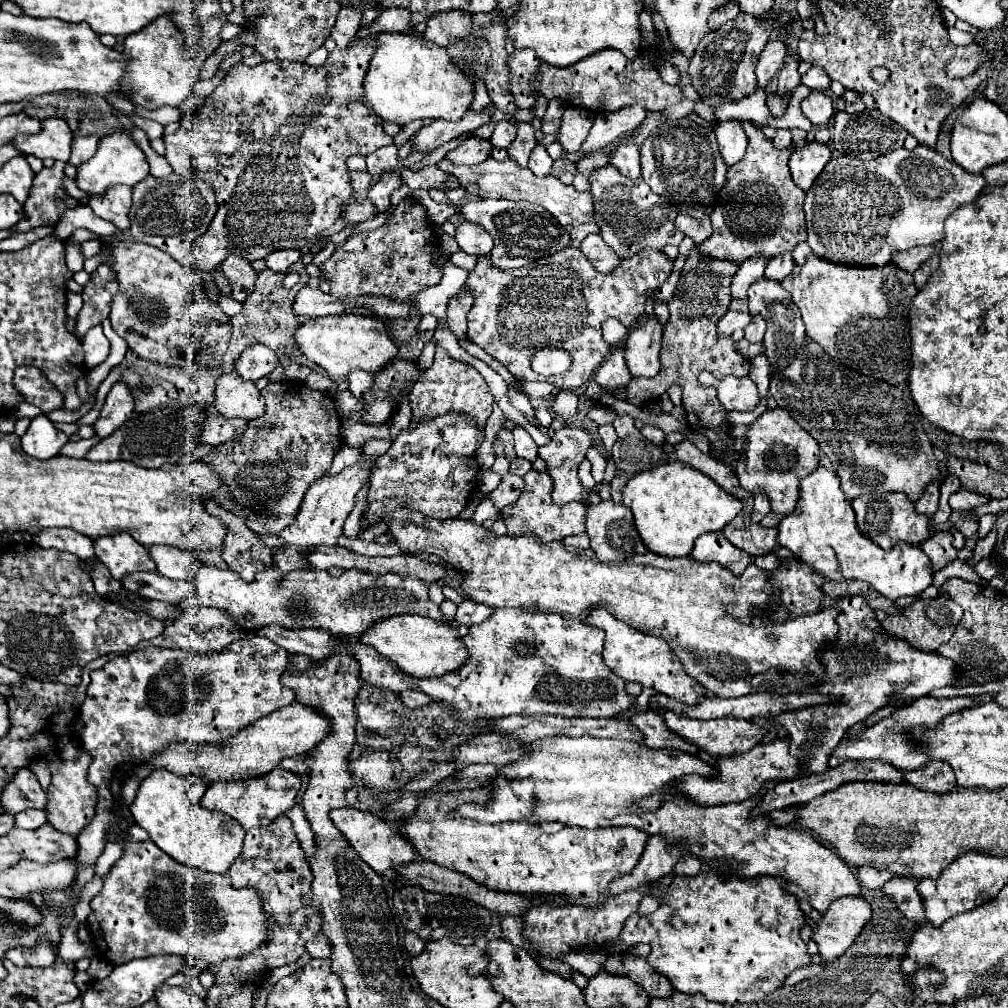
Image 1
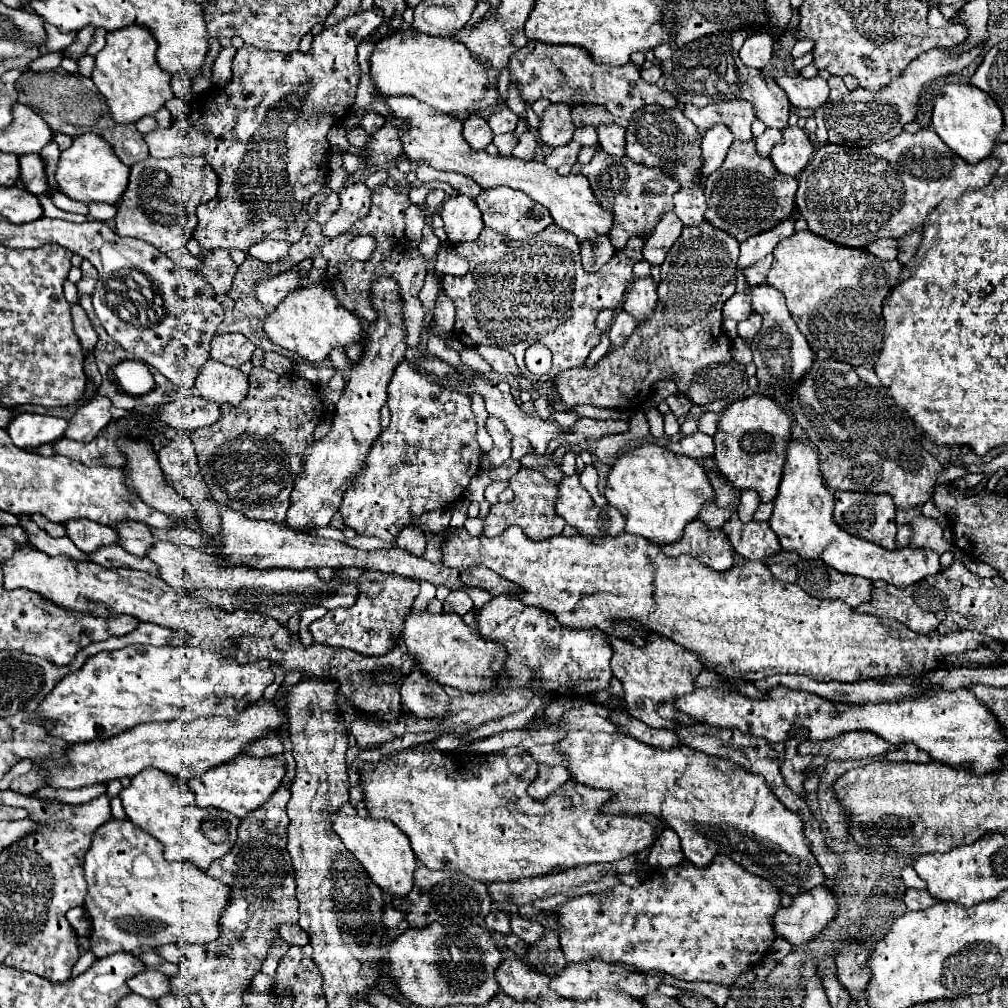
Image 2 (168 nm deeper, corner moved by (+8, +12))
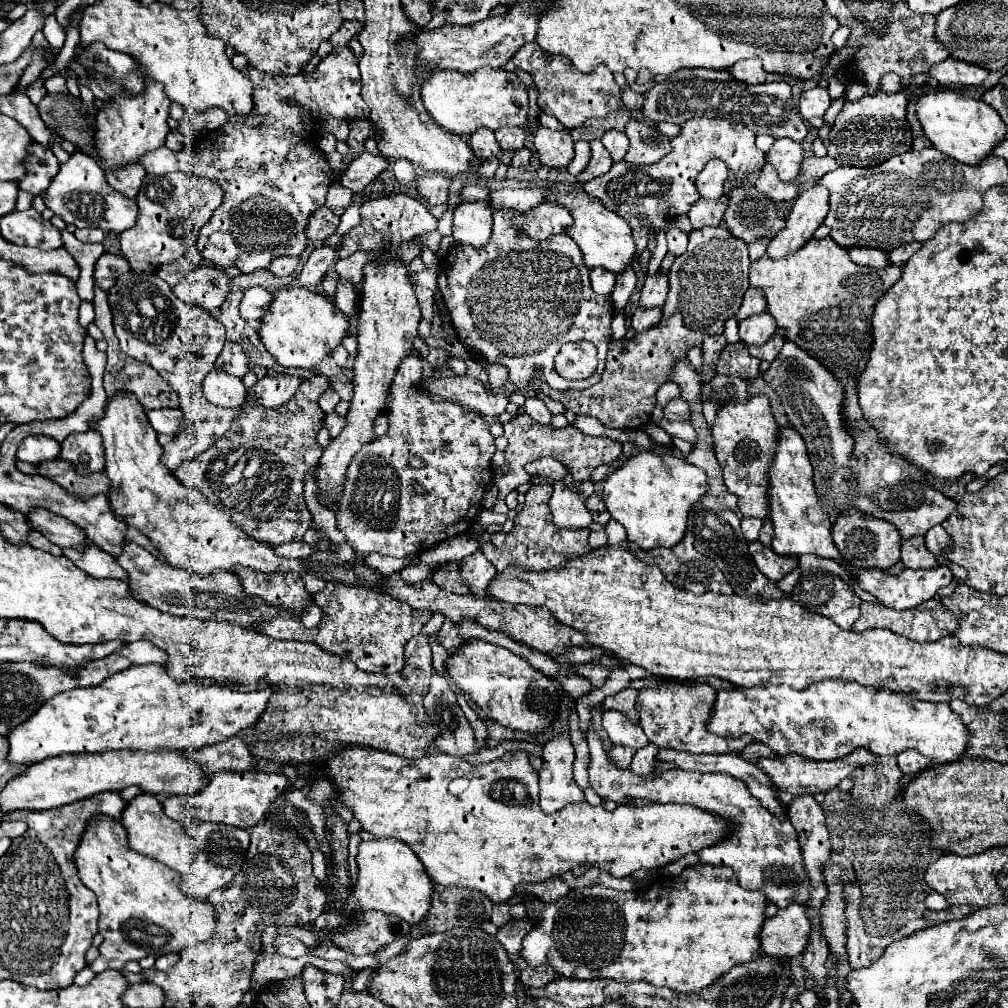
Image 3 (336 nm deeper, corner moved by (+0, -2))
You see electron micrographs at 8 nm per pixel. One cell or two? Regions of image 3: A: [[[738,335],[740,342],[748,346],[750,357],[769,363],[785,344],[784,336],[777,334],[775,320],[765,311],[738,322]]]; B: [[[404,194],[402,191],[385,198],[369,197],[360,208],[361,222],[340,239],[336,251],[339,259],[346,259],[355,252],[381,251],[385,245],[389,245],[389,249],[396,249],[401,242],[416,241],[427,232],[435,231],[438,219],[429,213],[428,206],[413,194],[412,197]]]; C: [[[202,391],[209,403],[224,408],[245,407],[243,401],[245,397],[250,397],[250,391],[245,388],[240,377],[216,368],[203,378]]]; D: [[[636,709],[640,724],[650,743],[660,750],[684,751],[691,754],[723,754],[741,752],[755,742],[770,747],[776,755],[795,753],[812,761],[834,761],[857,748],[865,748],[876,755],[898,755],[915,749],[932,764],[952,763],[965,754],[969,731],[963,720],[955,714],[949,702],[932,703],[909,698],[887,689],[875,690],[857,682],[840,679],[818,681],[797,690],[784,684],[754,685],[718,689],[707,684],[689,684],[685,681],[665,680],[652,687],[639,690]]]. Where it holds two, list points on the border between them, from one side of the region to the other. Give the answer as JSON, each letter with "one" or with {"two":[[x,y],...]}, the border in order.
{"A":{"two":[[776,334],[761,345],[748,346]]},"B":"one","C":"one","D":{"two":[[716,690],[713,713],[707,723],[708,729],[723,737],[748,734],[756,741]]}}

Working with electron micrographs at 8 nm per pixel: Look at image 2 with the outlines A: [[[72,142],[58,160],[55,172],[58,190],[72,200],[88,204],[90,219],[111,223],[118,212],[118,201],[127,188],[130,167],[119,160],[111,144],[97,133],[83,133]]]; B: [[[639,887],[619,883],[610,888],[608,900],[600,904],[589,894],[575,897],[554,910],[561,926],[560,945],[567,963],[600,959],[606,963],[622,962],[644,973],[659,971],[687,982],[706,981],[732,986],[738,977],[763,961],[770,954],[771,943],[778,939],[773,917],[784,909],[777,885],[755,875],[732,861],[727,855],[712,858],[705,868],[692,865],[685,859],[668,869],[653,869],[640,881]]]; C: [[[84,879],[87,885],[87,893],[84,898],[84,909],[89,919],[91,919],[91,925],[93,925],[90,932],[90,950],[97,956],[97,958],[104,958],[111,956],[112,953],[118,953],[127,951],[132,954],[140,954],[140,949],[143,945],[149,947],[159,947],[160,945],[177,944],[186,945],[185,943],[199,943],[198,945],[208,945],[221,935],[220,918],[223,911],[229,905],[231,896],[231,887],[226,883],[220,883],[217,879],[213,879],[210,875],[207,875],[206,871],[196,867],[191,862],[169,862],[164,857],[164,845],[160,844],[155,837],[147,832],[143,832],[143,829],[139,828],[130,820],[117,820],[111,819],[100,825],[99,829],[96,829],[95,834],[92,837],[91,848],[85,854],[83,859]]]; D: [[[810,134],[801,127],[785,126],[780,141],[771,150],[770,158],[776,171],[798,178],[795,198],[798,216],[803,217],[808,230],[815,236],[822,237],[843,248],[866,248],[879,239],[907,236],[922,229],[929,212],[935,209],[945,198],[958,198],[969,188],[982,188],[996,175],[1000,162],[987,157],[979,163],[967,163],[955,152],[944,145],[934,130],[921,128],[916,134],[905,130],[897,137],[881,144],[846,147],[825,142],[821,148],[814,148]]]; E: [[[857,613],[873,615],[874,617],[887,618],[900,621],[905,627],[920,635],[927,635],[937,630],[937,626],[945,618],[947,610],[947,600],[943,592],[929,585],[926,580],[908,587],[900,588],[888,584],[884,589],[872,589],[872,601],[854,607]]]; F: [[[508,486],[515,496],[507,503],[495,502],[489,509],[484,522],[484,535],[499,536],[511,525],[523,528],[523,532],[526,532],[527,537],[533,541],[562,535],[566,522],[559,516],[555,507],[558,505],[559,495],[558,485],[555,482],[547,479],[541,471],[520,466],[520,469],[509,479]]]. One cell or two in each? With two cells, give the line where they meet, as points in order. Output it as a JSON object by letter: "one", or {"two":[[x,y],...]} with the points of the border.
{"A":{"two":[[88,204],[91,201],[117,204]]},"B":"one","C":"one","D":{"two":[[815,149],[806,163],[798,177]]},"E":"one","F":"one"}

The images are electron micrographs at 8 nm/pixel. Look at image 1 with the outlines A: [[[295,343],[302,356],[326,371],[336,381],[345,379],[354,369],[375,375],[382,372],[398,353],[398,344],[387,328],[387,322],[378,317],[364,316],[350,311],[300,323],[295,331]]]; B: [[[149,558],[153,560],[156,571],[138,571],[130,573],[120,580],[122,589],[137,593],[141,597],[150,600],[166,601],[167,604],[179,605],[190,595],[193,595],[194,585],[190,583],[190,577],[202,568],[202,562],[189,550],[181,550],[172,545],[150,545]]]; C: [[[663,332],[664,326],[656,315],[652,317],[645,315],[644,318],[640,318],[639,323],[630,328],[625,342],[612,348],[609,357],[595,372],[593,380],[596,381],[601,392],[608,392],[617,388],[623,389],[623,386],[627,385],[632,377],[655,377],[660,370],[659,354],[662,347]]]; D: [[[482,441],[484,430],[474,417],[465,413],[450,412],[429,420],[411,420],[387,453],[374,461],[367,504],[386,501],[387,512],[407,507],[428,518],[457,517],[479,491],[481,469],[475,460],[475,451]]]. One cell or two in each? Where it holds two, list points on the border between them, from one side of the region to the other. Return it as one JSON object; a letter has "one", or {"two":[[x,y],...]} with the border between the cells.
{"A":"one","B":{"two":[[155,572],[159,572],[168,578],[189,580]]},"C":{"two":[[625,342],[623,344],[625,362],[632,376]]},"D":"one"}

